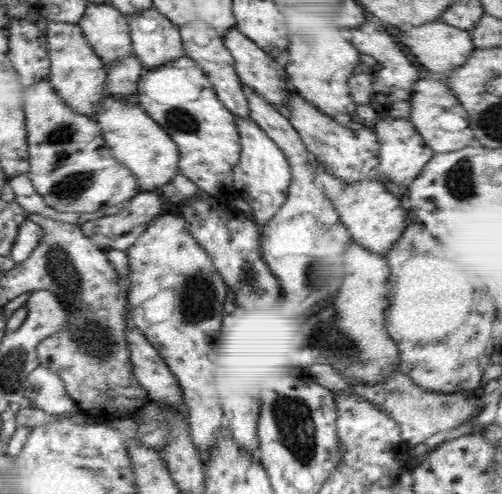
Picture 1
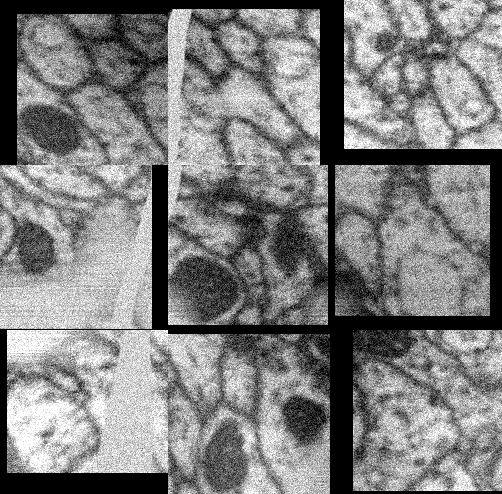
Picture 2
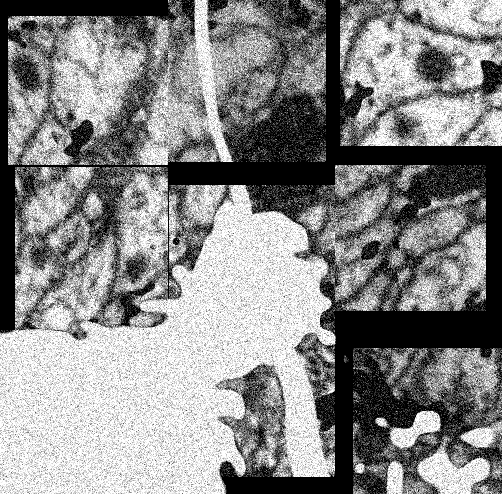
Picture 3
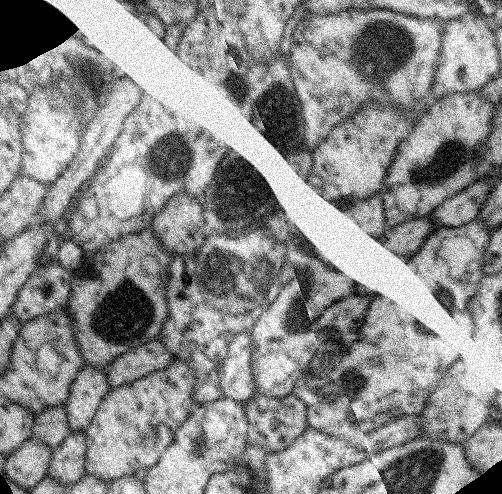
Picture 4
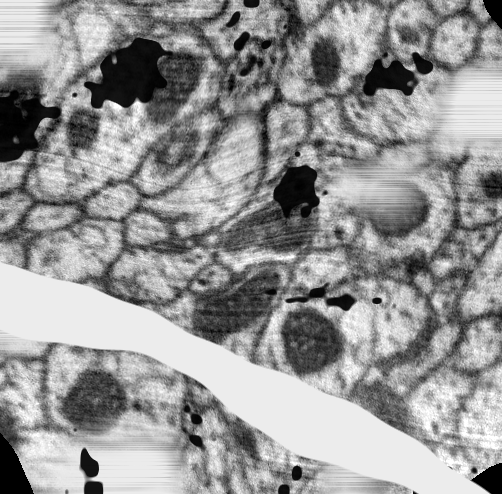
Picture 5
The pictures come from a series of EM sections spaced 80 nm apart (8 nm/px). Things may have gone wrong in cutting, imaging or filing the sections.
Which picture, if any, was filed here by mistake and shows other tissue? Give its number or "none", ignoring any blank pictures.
none

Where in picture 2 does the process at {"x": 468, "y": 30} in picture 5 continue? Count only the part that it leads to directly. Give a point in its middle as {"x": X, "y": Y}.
{"x": 154, "y": 35}

